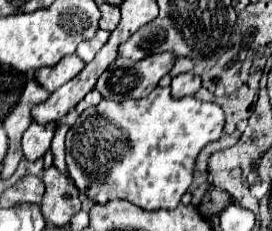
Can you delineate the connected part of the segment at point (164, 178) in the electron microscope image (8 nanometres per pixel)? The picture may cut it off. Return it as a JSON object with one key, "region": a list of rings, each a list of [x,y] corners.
{"region":[[[157,87],[143,99],[125,99],[121,103],[103,99],[99,105],[85,109],[75,125],[67,131],[67,171],[75,187],[97,203],[111,199],[127,199],[145,211],[175,209],[191,185],[197,153],[211,141],[223,135],[223,109],[215,103],[205,103],[195,97],[173,99],[169,87]]]}

